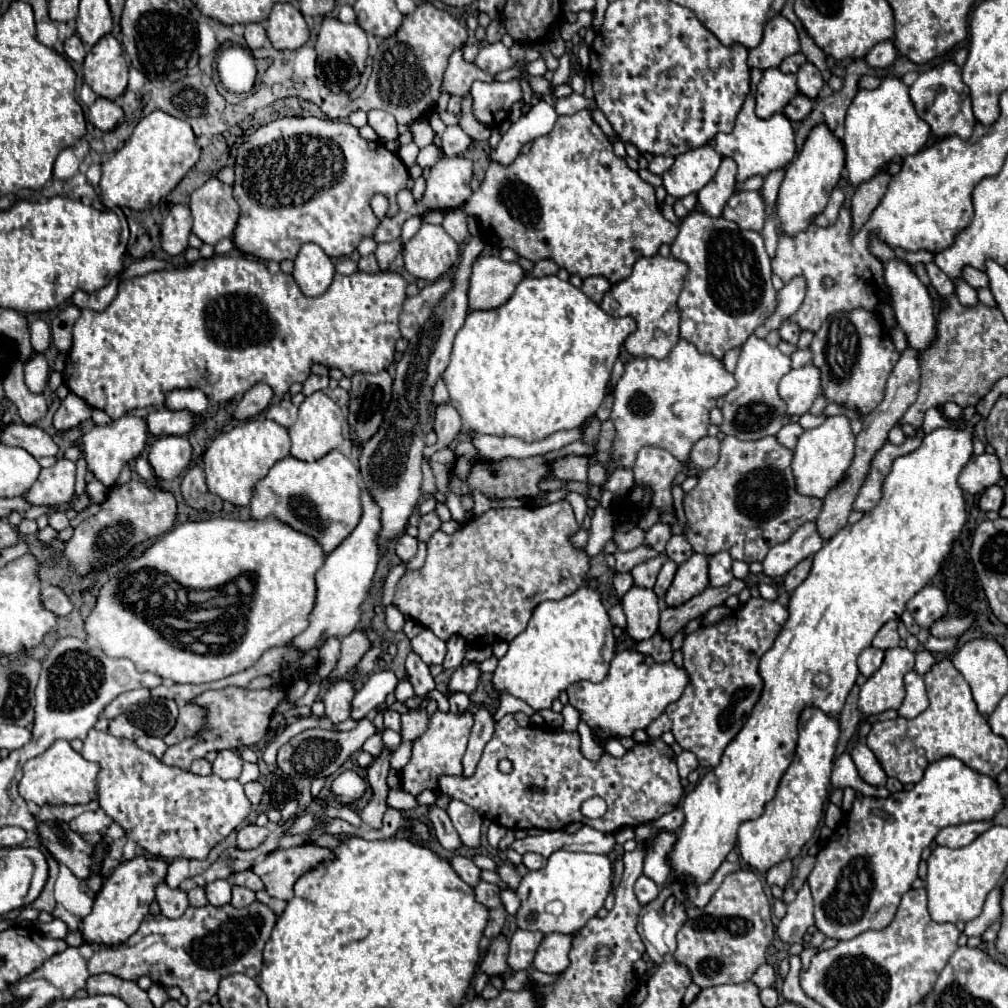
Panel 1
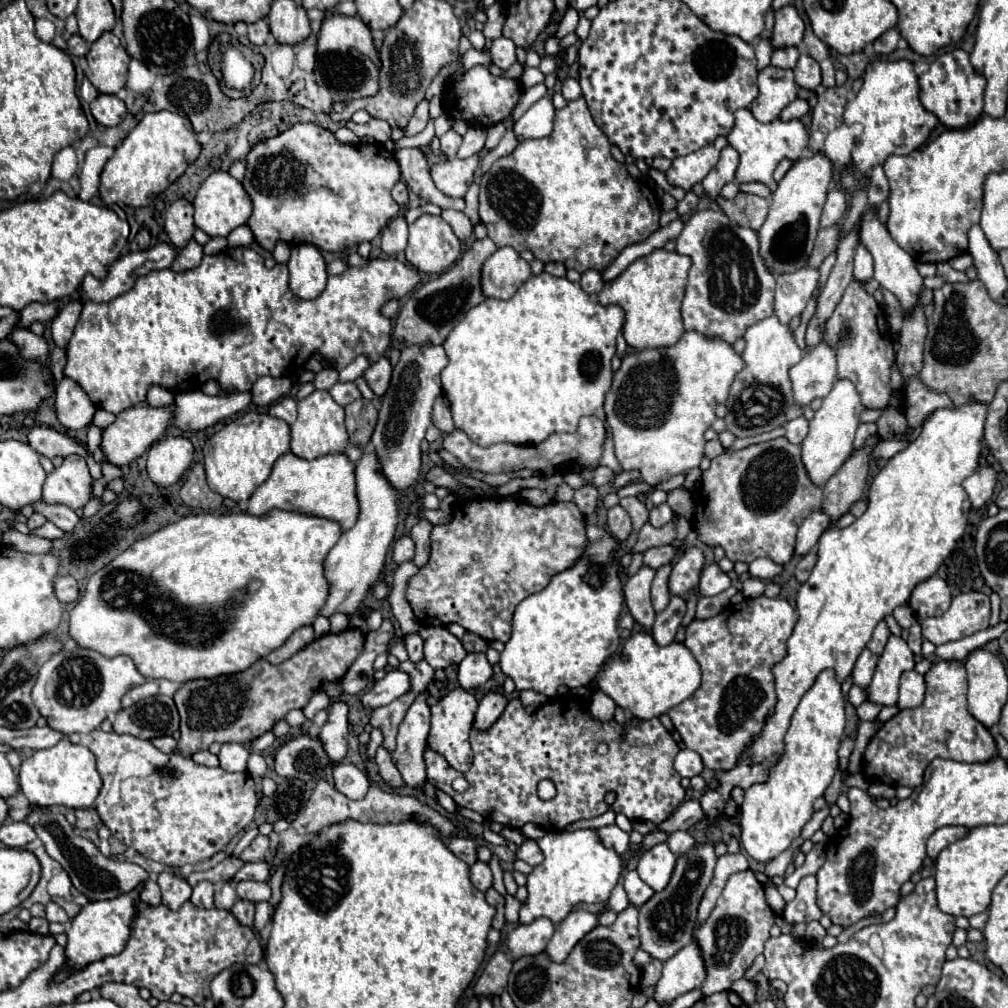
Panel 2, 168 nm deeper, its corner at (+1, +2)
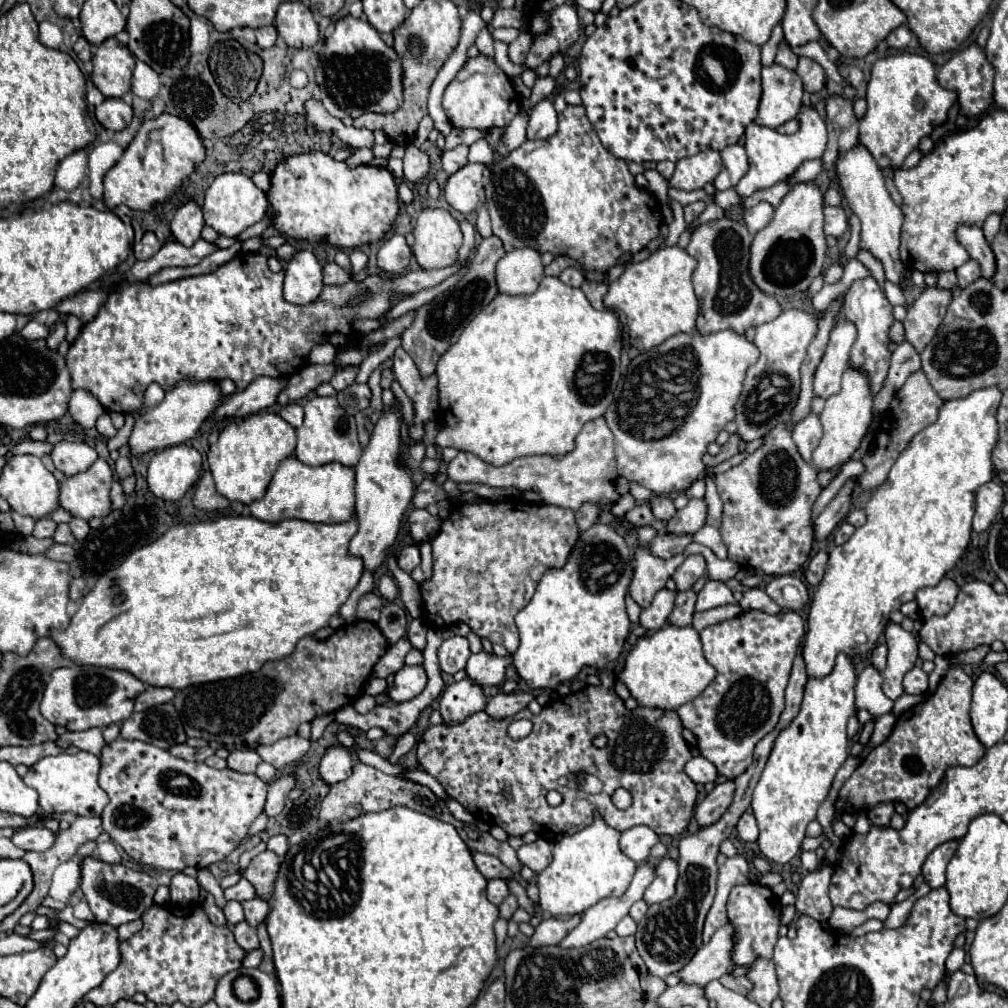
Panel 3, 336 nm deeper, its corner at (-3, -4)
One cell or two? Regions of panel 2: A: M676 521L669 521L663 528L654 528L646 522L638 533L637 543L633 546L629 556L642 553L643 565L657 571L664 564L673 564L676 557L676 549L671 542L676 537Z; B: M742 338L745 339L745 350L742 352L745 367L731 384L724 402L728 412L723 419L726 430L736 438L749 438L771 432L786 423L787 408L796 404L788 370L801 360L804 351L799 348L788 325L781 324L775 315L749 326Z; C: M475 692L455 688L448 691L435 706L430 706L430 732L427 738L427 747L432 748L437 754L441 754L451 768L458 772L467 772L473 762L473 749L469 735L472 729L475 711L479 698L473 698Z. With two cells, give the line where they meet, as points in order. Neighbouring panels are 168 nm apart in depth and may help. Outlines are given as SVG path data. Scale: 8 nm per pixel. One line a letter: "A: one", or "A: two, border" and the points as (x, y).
A: two, border (670, 545), (649, 547), (642, 553)
B: one
C: one

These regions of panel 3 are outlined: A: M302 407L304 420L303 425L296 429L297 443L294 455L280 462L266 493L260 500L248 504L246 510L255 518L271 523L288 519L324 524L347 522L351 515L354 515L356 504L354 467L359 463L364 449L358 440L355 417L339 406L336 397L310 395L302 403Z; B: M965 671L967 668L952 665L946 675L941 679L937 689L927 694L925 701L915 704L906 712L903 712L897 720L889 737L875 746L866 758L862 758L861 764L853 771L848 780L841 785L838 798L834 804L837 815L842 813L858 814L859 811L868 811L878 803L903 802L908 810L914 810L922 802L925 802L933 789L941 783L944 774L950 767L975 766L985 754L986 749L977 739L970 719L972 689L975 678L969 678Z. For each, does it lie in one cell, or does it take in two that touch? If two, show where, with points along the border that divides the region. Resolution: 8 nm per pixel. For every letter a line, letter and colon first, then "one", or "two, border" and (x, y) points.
A: two, border (294, 455), (309, 465), (321, 465), (331, 461), (338, 461), (353, 467)
B: one

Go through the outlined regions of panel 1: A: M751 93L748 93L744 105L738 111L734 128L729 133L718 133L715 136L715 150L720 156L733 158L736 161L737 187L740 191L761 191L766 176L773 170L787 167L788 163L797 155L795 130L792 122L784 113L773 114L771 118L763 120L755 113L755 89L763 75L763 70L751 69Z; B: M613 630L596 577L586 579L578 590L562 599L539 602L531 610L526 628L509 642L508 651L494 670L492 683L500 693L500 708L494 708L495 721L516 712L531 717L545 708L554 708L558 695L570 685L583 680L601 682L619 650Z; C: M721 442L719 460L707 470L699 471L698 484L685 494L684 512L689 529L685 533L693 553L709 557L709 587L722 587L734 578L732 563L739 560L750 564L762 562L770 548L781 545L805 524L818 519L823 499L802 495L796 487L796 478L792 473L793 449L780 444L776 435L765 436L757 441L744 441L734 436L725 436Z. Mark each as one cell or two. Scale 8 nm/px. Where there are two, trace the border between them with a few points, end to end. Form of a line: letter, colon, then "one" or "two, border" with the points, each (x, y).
A: two, border (764, 177), (762, 175), (751, 175), (737, 183)
B: two, border (500, 693), (503, 690), (508, 691), (525, 701), (535, 711)
C: two, border (709, 557), (717, 551), (724, 550), (733, 560)

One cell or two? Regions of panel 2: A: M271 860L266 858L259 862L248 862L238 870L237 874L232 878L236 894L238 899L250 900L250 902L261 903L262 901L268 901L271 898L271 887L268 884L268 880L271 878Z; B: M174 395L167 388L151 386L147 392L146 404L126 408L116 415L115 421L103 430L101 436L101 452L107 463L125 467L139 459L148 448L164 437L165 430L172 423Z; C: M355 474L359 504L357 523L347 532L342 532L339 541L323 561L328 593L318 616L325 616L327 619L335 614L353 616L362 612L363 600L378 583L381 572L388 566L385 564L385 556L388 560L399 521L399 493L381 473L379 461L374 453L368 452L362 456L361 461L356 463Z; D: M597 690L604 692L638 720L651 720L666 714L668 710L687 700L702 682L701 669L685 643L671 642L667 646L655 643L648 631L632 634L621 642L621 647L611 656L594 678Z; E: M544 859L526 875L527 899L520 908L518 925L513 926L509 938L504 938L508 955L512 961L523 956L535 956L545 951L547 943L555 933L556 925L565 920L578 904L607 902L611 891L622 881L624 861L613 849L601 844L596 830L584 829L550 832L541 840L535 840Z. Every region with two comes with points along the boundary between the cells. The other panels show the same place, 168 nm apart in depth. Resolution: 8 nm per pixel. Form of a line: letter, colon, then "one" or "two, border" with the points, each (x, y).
A: two, border (267, 882), (257, 879), (241, 879), (234, 883)
B: two, border (146, 404), (154, 407), (173, 405)
C: one
D: one
E: two, border (519, 924), (529, 923), (536, 917), (544, 916), (555, 925)

